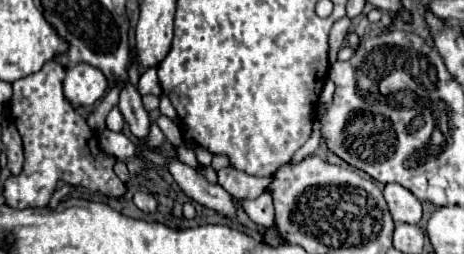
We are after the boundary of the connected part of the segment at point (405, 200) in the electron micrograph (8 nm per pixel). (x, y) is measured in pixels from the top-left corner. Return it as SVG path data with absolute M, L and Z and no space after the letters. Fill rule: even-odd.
M387 184L383 188L385 202L395 222L419 224L421 220L421 202L401 184Z

